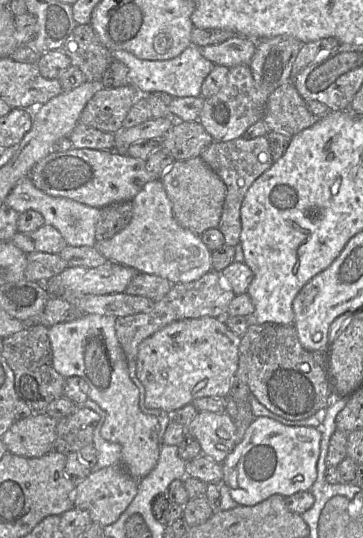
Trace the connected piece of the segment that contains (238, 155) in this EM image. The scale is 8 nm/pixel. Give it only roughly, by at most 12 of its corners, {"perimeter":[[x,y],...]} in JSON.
{"perimeter":[[266,136],[214,141],[200,155],[222,179],[218,229],[240,242],[240,208],[274,160]]}

